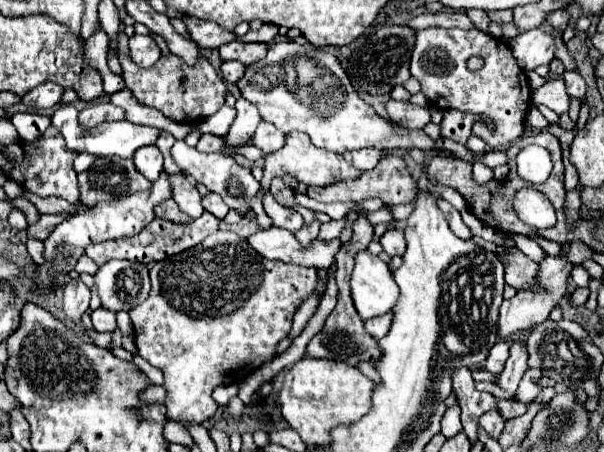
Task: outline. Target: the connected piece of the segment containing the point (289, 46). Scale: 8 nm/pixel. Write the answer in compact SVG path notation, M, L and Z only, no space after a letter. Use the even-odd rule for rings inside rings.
M277 43L269 49L263 61L245 67L245 75L239 79L237 87L241 95L259 109L261 119L273 123L283 133L303 131L309 135L315 147L323 147L327 151L345 153L363 147L373 147L379 151L409 151L417 147L429 153L441 149L437 141L433 141L421 129L393 127L391 121L379 117L373 107L357 95L337 57L325 49L311 47L309 43Z

